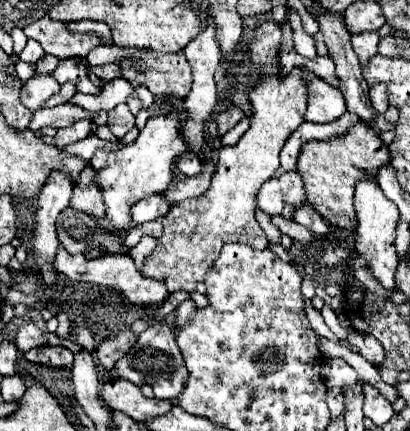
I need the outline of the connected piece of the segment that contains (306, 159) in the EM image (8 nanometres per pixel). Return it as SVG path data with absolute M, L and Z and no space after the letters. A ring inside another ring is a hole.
M359 122L347 136L335 136L335 140L309 140L299 152L297 172L303 178L307 202L333 226L353 230L355 210L353 210L353 190L355 182L365 176L375 176L377 168L387 164L391 154L381 142L379 134L367 124Z

